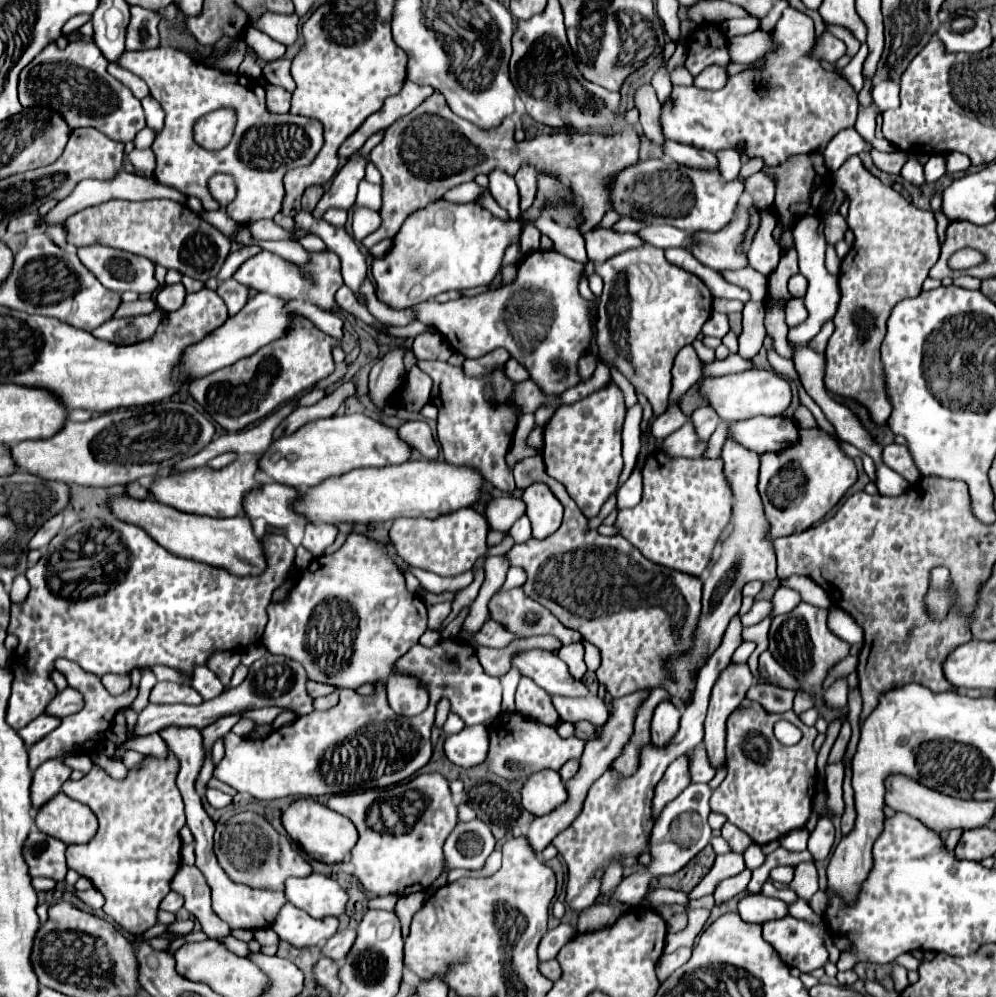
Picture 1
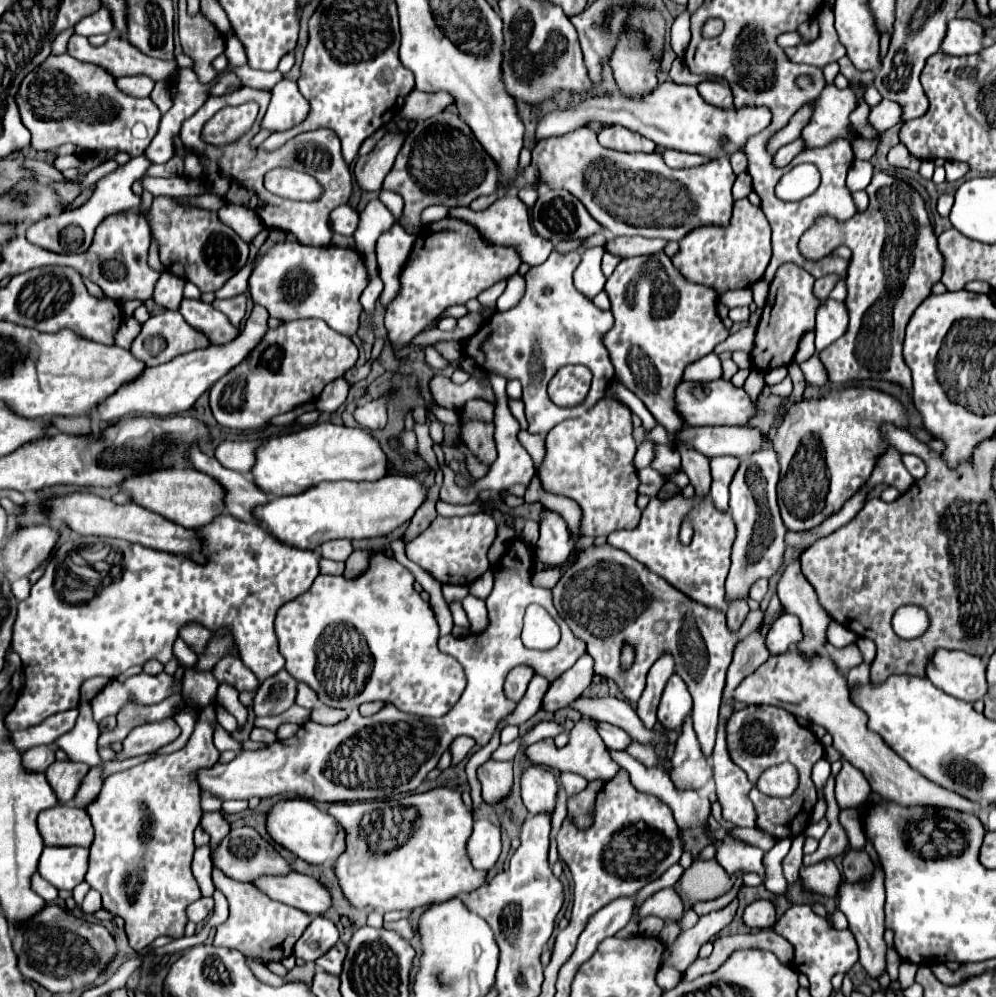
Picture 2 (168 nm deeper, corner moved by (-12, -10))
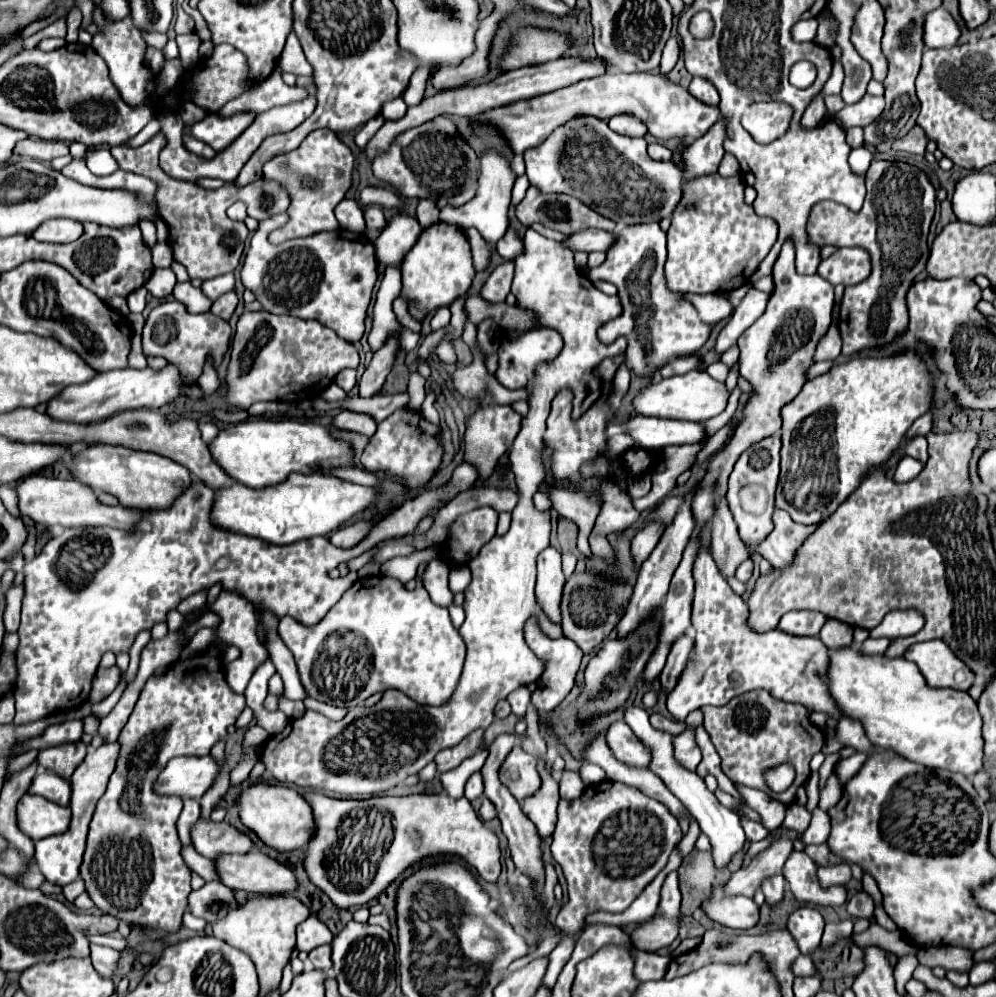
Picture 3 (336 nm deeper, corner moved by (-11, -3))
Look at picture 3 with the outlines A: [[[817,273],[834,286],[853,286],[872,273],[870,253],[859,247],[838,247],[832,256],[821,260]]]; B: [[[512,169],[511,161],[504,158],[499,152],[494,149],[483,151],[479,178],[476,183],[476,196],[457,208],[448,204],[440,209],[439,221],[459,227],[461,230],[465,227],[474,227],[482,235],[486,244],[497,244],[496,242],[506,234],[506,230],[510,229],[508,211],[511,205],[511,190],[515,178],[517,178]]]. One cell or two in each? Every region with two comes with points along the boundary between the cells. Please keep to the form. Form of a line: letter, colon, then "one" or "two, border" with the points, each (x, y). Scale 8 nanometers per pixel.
A: one
B: one

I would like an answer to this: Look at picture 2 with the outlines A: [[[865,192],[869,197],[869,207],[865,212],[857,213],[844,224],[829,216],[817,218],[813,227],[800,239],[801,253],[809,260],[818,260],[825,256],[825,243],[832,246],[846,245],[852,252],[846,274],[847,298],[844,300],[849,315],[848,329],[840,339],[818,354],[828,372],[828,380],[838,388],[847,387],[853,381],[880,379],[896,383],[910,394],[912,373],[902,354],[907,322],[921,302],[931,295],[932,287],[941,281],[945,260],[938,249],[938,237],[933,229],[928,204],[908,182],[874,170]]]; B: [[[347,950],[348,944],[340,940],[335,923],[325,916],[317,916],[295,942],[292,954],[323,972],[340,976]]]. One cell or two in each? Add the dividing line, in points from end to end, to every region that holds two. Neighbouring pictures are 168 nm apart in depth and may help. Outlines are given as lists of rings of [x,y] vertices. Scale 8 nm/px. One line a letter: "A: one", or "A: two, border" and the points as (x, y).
A: one
B: two, border (339, 939), (326, 952), (313, 963)

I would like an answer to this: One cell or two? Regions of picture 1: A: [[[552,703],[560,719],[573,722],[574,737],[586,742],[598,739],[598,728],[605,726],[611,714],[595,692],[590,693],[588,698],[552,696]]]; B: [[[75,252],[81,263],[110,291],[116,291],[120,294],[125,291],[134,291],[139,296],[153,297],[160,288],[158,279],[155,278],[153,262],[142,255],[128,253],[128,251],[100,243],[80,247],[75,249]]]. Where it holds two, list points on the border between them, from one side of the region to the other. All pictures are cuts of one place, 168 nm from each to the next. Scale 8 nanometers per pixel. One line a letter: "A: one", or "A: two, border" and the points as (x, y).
A: two, border (573, 722), (587, 720), (597, 728)
B: one

